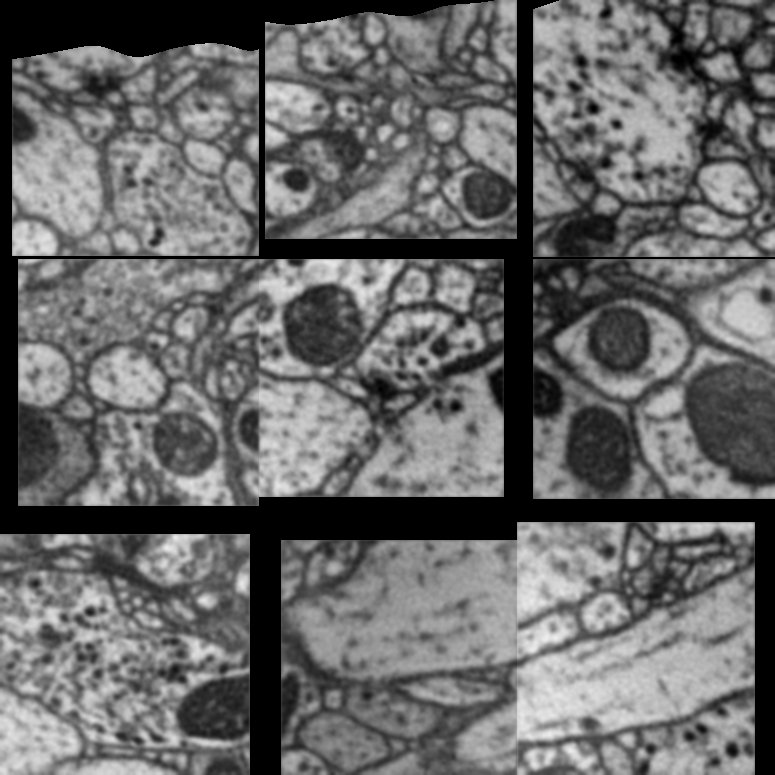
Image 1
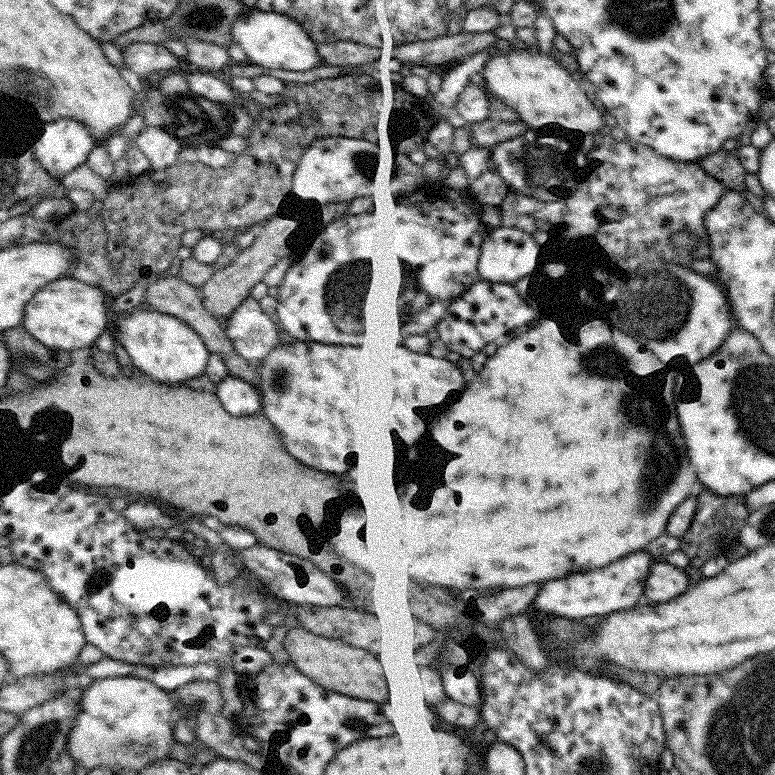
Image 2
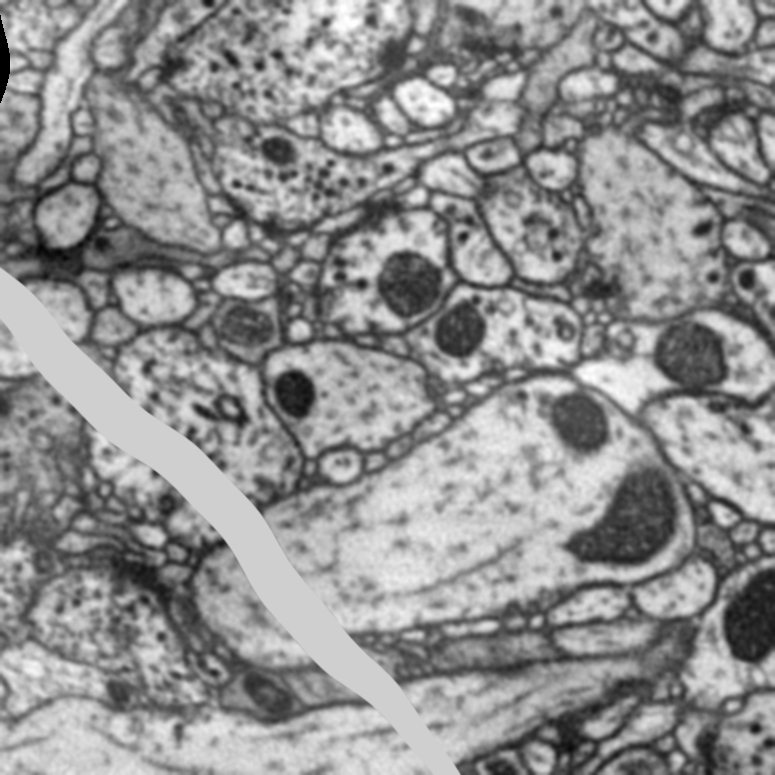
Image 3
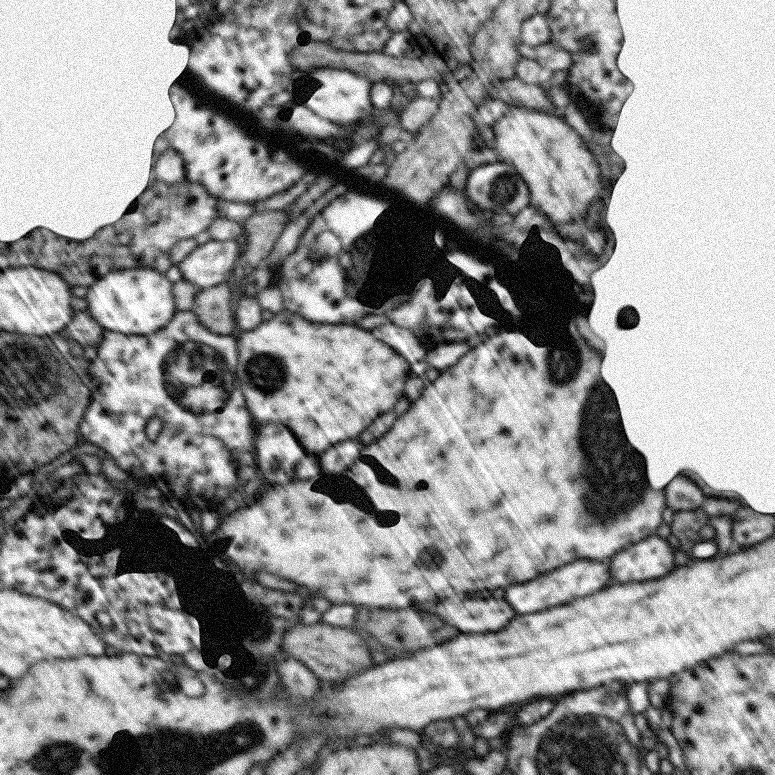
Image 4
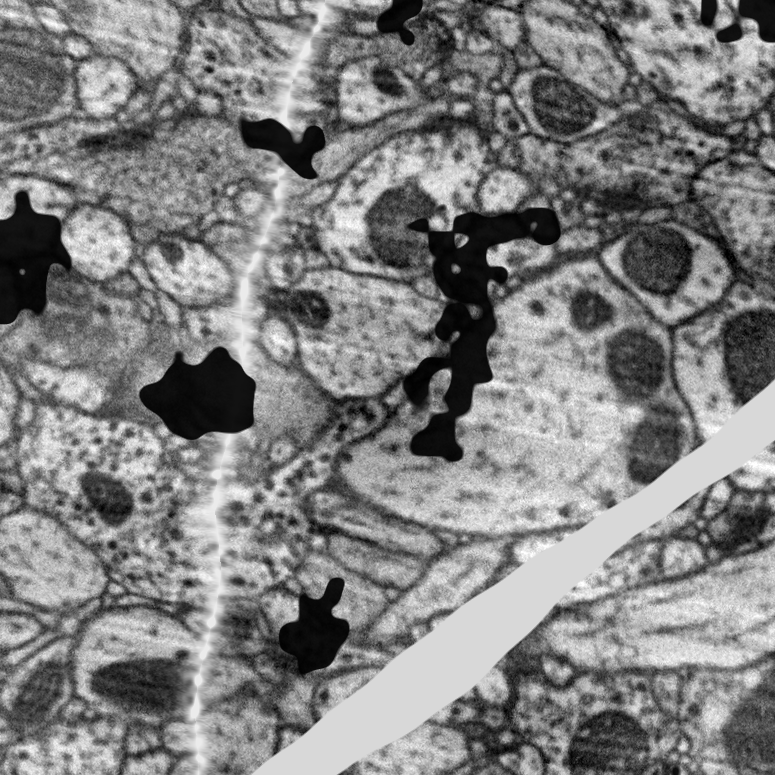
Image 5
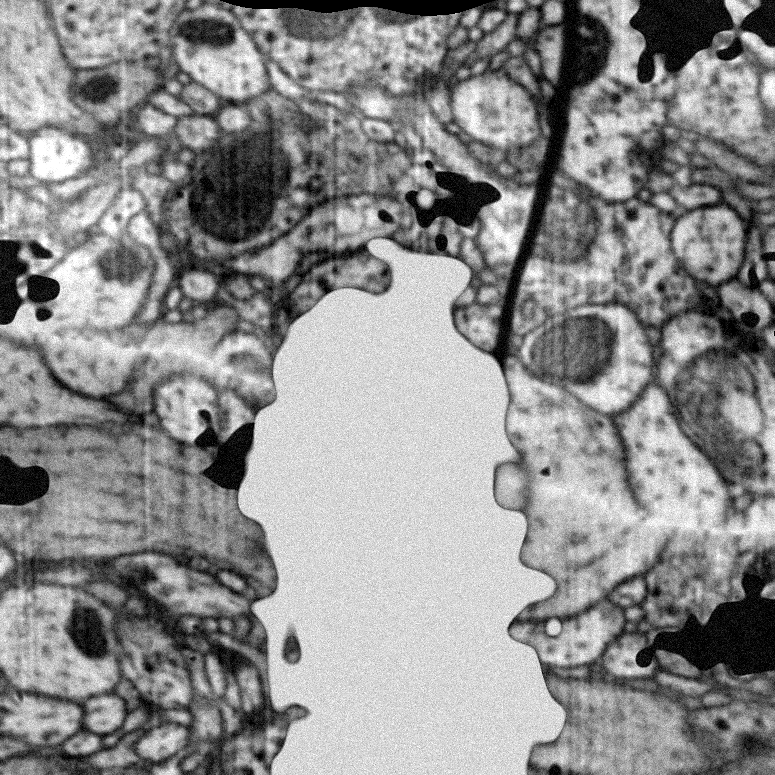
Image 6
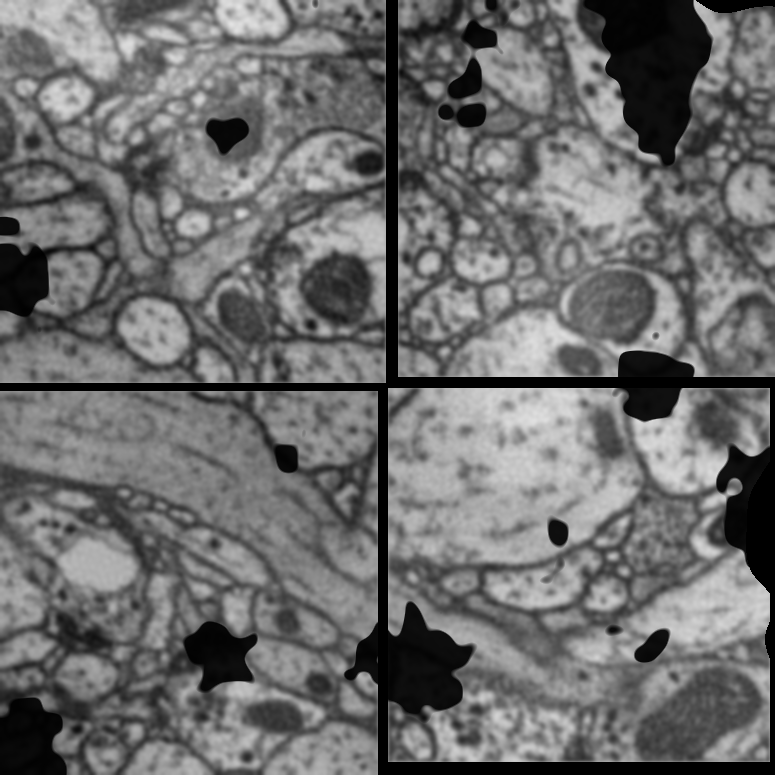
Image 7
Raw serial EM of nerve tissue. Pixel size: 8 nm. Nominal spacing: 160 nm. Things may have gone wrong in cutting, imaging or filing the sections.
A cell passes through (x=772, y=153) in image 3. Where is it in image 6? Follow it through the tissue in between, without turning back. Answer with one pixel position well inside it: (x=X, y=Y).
(x=708, y=241)

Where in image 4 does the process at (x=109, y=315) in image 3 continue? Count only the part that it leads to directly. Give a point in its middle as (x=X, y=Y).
(x=85, y=329)

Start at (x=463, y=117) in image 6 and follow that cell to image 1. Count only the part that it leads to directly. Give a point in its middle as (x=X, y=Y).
(x=493, y=139)

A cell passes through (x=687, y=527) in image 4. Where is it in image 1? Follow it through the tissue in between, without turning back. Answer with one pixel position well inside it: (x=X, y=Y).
(x=645, y=582)

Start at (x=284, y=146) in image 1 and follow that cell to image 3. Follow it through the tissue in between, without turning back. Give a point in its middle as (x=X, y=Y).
(x=387, y=111)

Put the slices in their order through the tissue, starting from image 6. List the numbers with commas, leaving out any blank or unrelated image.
6, 7, 2, 5, 1, 4, 3

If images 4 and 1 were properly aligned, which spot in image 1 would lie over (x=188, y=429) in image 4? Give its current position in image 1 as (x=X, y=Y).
(x=177, y=495)

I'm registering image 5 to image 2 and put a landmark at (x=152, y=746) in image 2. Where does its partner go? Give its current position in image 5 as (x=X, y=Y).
(x=172, y=680)

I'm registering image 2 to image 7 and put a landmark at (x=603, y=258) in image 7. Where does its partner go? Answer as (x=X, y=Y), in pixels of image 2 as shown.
(x=642, y=253)

